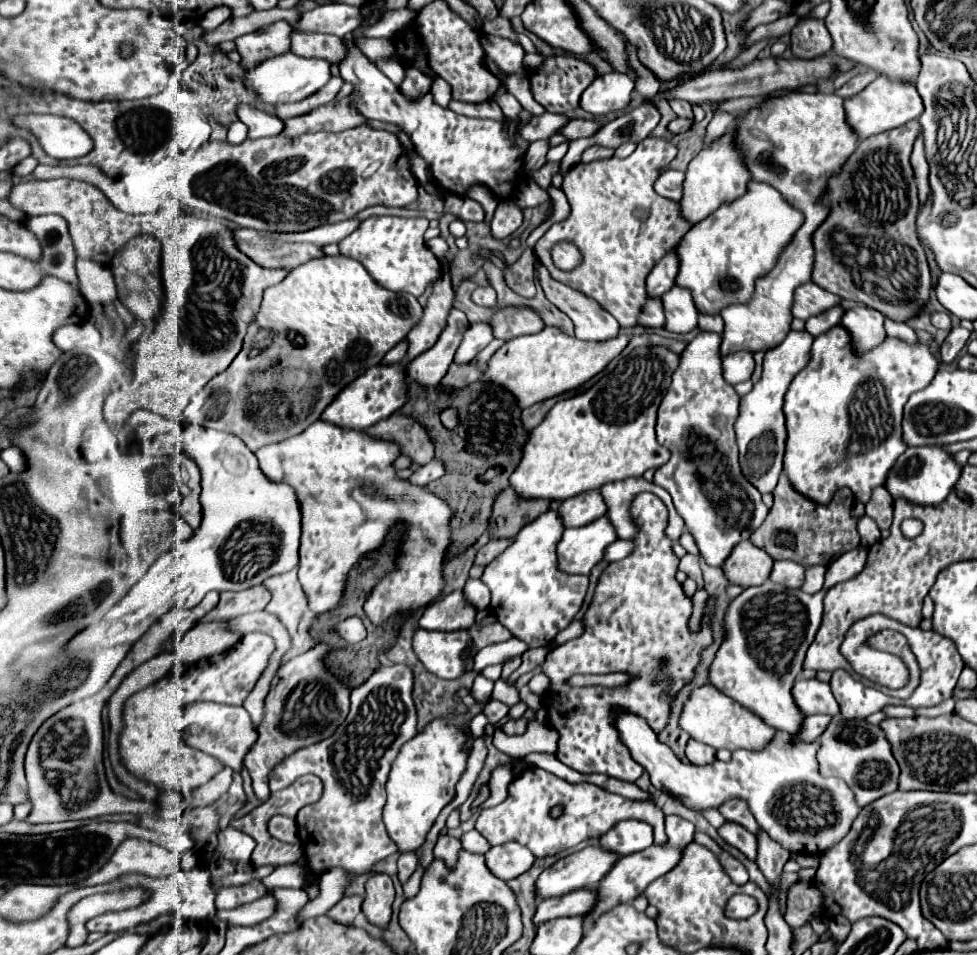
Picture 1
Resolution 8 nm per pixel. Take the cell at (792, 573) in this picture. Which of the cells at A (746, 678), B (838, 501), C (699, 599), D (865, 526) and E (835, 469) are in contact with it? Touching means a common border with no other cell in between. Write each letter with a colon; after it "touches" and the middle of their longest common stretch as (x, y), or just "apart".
A: touches (782, 584)
B: touches (791, 559)
C: apart
D: apart
E: apart

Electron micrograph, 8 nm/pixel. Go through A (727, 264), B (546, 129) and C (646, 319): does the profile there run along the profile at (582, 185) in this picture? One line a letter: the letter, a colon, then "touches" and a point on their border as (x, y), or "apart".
A: touches (682, 237)
B: apart
C: touches (639, 311)

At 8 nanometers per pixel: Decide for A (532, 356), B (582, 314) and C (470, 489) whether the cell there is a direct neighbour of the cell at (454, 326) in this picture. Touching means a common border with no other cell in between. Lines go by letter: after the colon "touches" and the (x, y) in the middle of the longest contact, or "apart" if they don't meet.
A: apart
B: apart
C: touches (421, 385)

